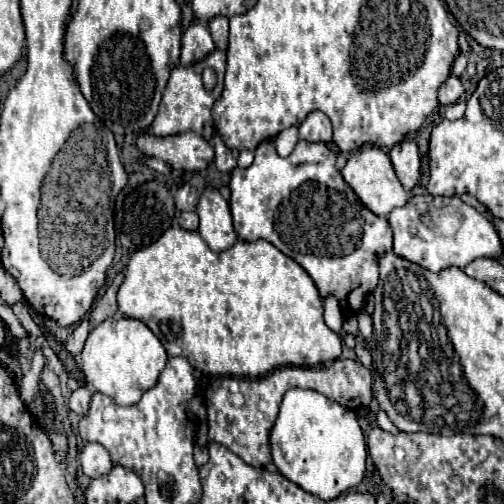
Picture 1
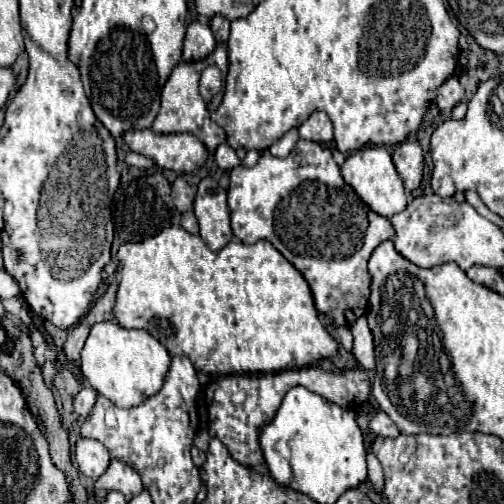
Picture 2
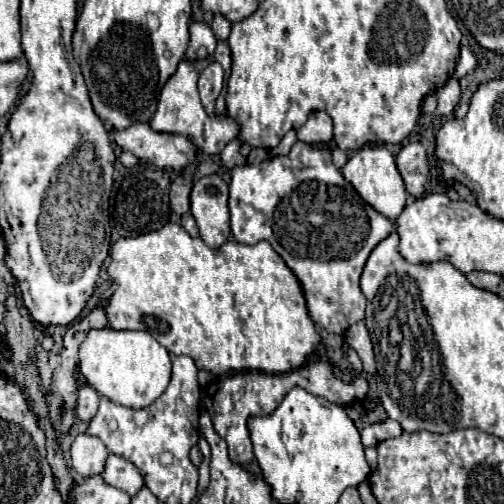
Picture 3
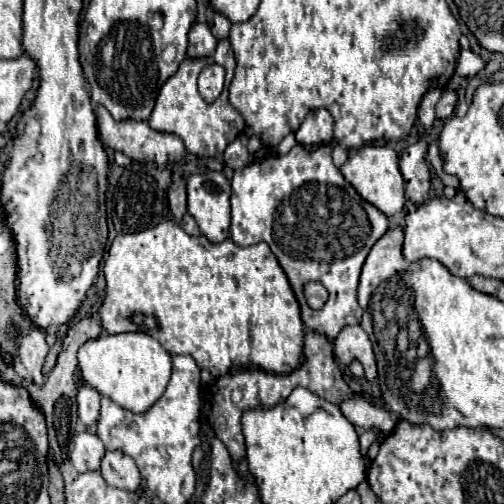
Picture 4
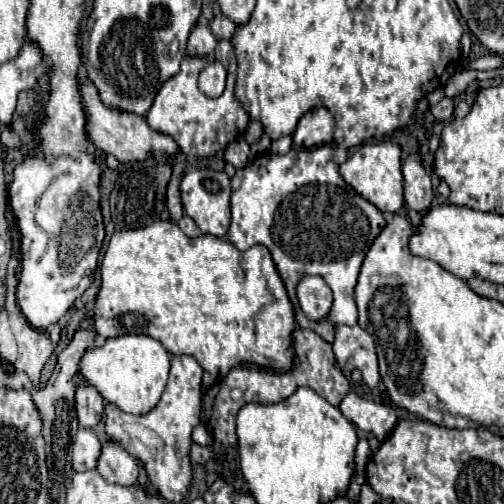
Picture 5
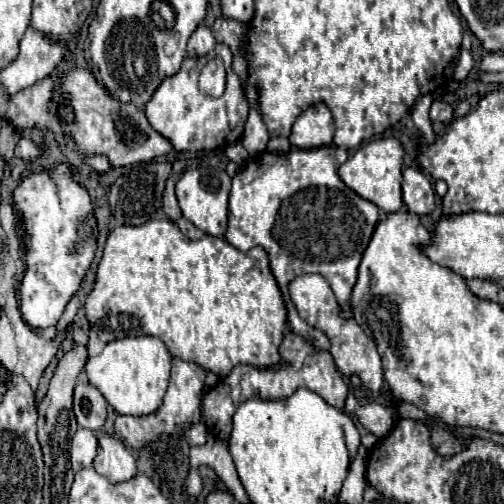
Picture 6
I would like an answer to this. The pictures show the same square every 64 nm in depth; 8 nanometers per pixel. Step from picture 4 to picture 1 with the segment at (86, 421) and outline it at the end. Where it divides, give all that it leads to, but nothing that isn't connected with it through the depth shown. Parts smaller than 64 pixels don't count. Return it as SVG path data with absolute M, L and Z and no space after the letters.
M82 386L82 388L78 388L76 392L72 392L68 406L70 406L70 410L76 412L76 414L86 414L88 408L90 408L90 400L92 400L92 392L90 392L86 386Z

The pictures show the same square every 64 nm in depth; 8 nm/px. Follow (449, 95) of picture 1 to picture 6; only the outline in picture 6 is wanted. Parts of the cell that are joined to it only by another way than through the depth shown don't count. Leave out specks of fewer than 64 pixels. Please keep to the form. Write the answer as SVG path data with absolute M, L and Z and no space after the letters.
M436 100L432 104L432 108L430 108L430 120L432 122L444 122L446 124L446 122L452 120L452 116L454 116L454 110L452 110L452 106L448 102Z

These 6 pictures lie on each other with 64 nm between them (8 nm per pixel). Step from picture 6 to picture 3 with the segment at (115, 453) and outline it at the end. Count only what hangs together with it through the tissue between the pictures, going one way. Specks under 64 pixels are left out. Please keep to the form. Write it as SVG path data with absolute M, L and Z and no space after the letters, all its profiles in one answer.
M108 454L102 478L106 484L124 490L130 496L134 496L144 486L144 480L142 480L138 468L130 460L116 456L116 454Z

